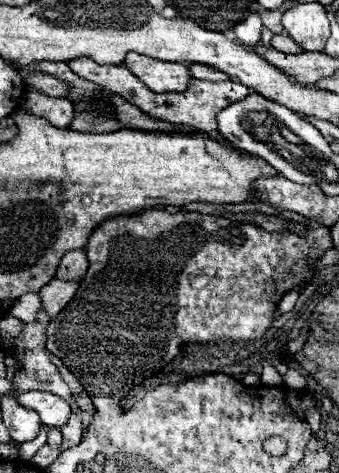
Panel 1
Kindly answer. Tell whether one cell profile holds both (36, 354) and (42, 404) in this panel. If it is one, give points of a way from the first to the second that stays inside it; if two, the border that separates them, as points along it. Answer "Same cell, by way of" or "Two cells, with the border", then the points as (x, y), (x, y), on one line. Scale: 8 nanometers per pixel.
Two cells, with the border (14, 394), (28, 391), (47, 391), (65, 400), (71, 407)

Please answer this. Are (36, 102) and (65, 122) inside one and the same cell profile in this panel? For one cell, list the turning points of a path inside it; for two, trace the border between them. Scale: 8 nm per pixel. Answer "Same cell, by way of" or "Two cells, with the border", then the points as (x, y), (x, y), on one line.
Same cell, by way of (48, 115)

